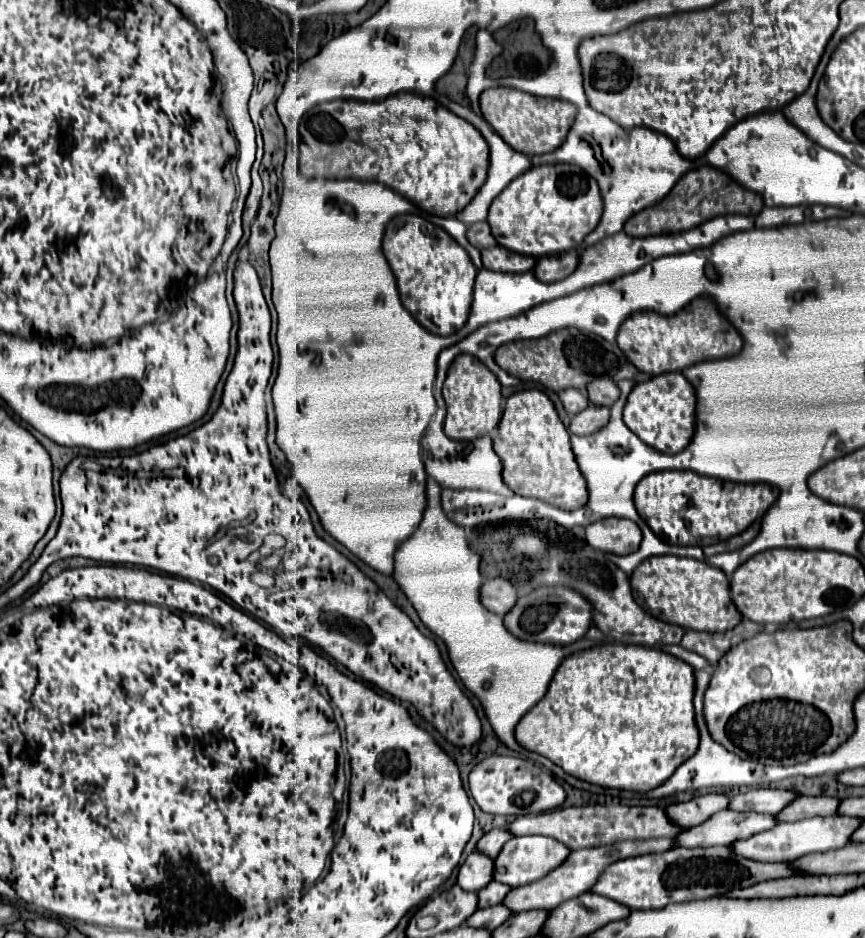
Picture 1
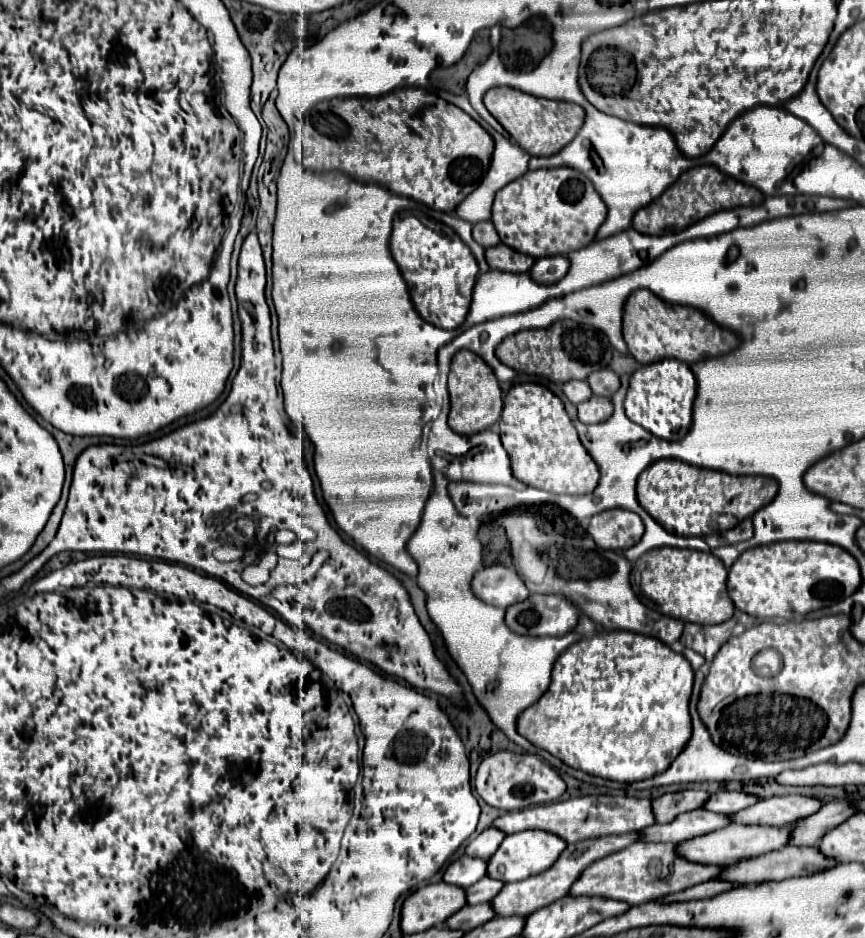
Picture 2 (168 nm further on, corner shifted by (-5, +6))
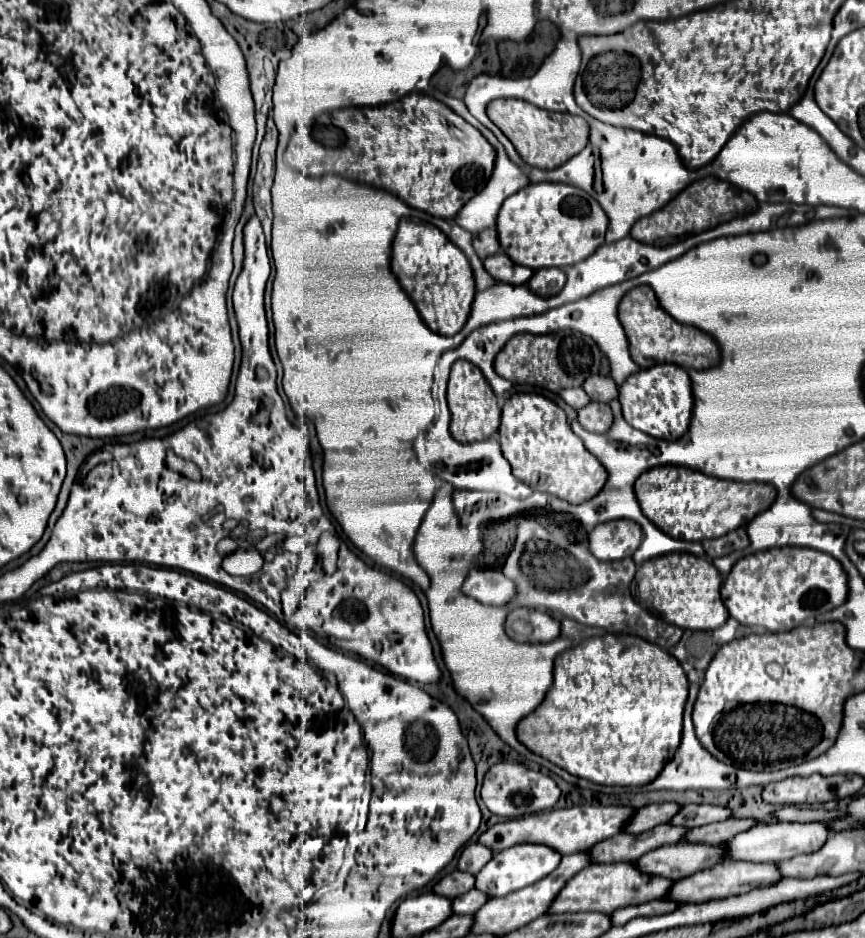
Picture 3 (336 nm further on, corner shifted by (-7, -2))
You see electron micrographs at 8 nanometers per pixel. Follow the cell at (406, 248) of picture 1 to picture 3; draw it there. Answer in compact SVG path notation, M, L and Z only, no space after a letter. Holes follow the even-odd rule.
M411 217L401 219L393 239L391 271L433 333L455 335L461 331L475 297L475 281L467 257L443 235L443 231Z

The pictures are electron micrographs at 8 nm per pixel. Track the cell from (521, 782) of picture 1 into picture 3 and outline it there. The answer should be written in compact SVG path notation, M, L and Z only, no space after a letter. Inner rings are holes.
M497 763L493 765L483 779L481 787L481 799L487 805L487 809L499 817L521 817L535 811L551 809L561 791L555 785L555 781L543 773L537 773L533 769L527 769L519 763Z

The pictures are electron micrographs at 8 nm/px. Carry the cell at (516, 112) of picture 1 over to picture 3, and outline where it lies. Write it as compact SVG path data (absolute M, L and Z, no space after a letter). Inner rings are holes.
M495 99L487 105L489 119L515 145L521 159L537 169L557 169L587 145L587 123L569 113L547 113L523 99Z

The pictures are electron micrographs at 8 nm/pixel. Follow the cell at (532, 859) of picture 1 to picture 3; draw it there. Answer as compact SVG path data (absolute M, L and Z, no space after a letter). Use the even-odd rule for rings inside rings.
M533 843L519 845L519 847L509 847L505 851L499 851L493 855L493 859L477 873L475 889L483 891L489 897L505 897L507 893L519 891L527 885L537 883L539 879L547 877L561 861L561 855L557 851L551 851L551 847L539 847Z

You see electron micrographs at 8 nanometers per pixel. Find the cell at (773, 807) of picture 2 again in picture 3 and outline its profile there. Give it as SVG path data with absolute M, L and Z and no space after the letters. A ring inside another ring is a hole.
M725 819L721 823L709 823L703 827L689 829L681 841L689 843L707 843L707 845L723 845L727 839L737 835L739 831L745 831L747 827L755 825L753 819Z

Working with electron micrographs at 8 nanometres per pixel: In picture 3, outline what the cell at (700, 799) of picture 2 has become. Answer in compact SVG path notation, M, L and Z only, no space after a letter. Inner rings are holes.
M653 803L653 805L645 805L641 809L635 809L633 817L627 821L623 831L633 833L633 835L649 831L655 825L667 823L671 819L671 815L675 815L677 809L679 809L677 803Z

